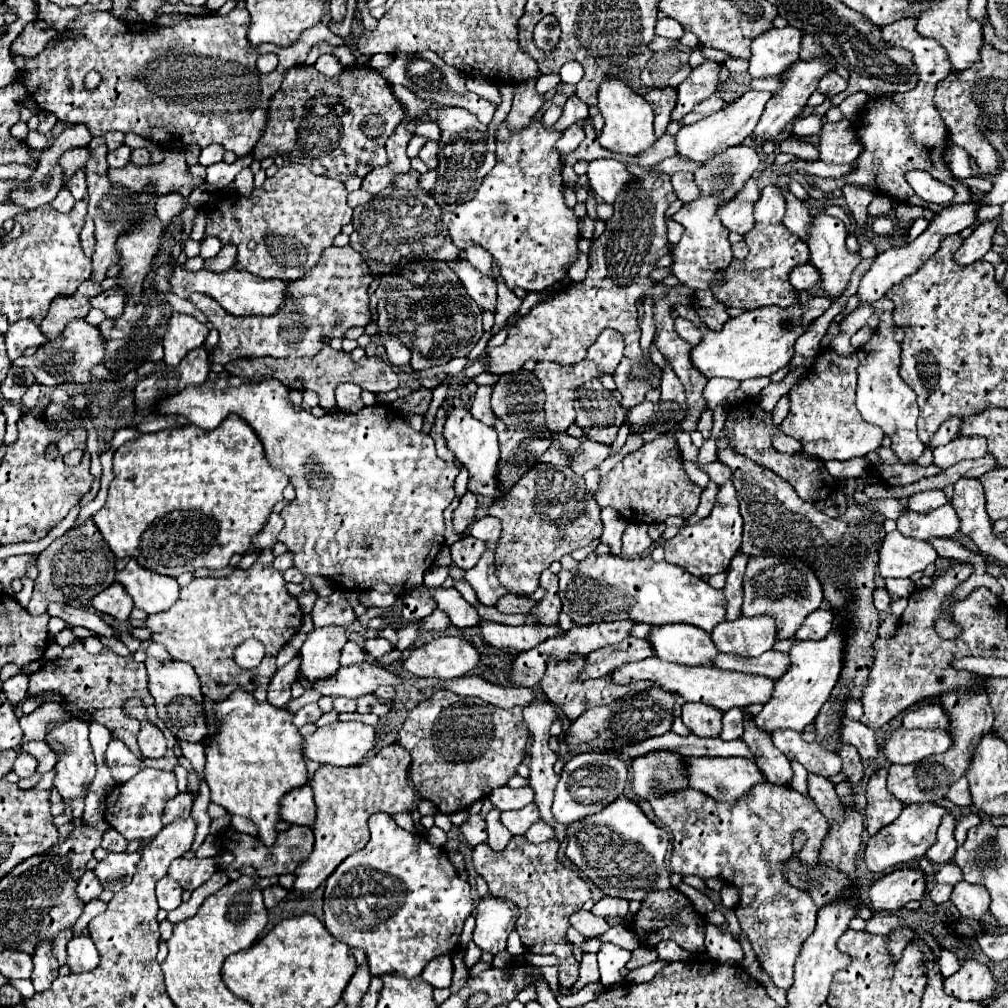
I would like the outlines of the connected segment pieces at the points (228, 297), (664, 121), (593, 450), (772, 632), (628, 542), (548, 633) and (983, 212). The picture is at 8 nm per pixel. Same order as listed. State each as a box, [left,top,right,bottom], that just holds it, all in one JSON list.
[[171,266,287,316],[637,88,677,138],[553,434,611,476],[711,616,777,656],[623,522,651,558],[481,622,561,652],[979,206,1001,222]]

